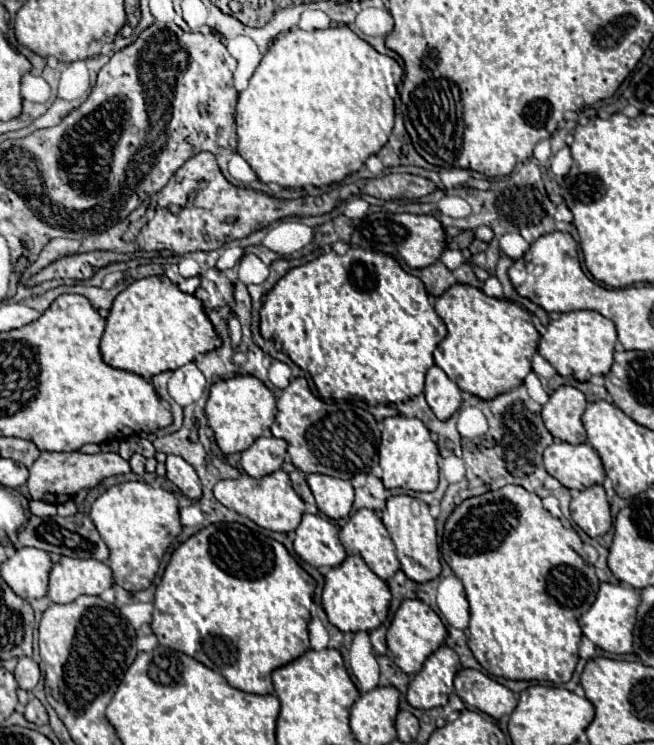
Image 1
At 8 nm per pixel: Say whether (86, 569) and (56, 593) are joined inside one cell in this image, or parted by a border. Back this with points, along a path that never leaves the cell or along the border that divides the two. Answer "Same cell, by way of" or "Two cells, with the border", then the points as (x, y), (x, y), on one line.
Same cell, by way of (84, 579)

